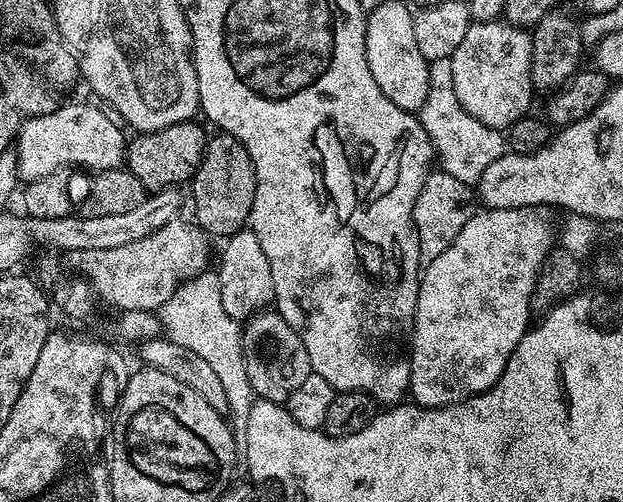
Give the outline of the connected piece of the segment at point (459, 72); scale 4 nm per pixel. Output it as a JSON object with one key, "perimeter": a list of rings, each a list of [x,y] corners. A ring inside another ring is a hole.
{"perimeter":[[[498,20],[496,22],[474,22],[467,28],[467,36],[463,36],[459,48],[455,48],[451,62],[452,79],[455,95],[460,104],[476,120],[491,129],[500,132],[508,131],[530,113],[529,105],[533,102],[535,91],[531,80],[531,52],[533,51],[533,35],[528,29],[512,26],[510,22]]]}

